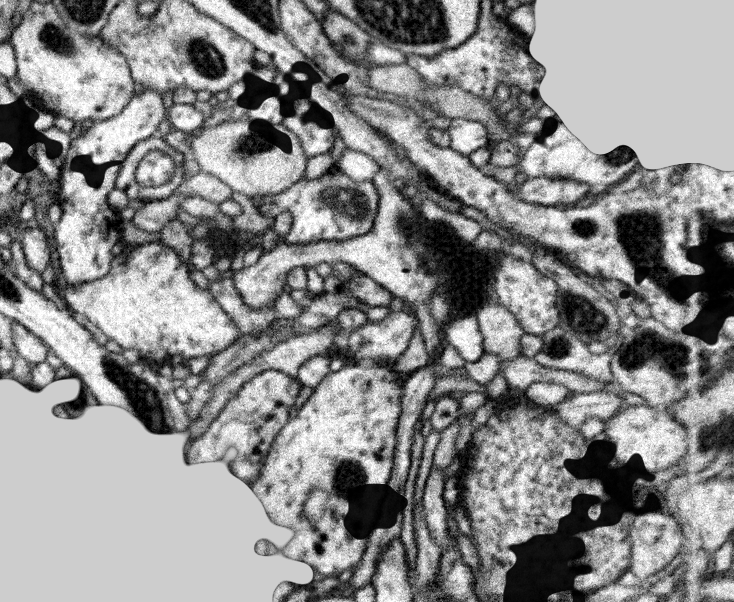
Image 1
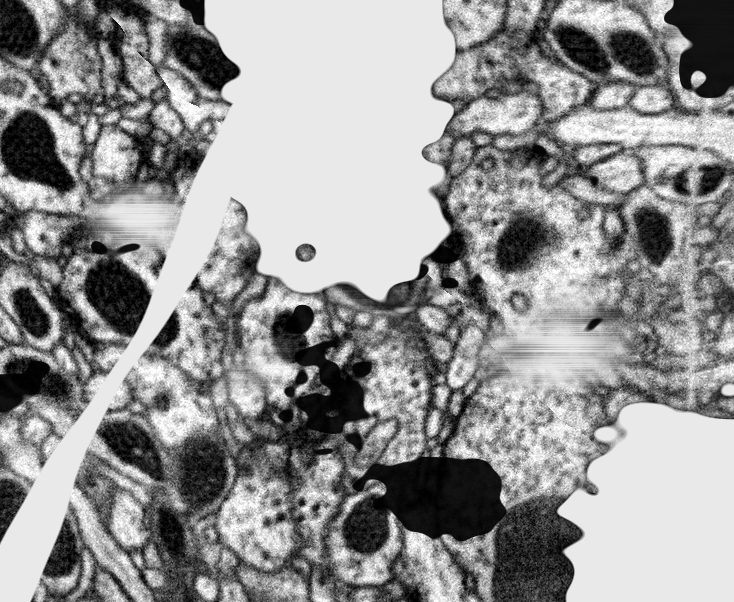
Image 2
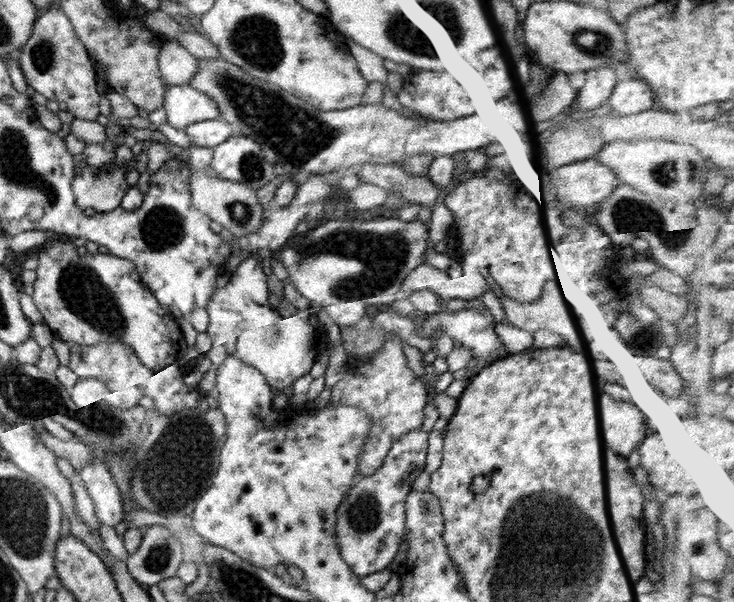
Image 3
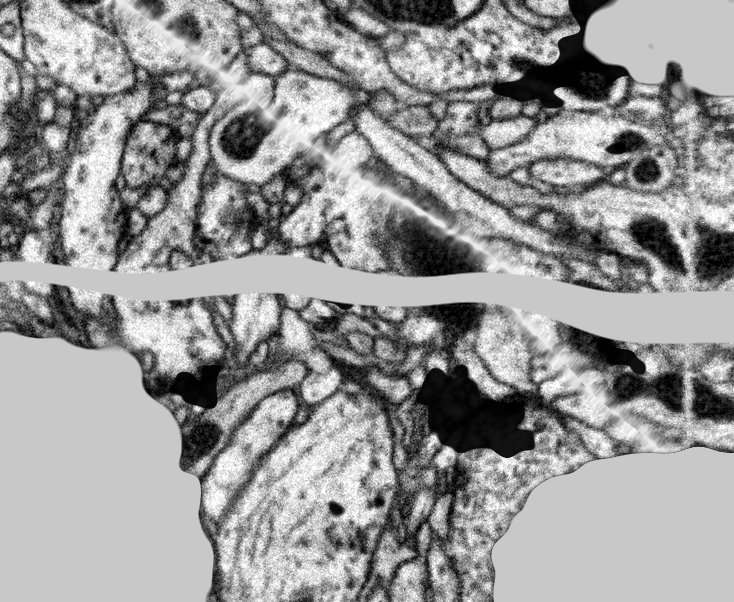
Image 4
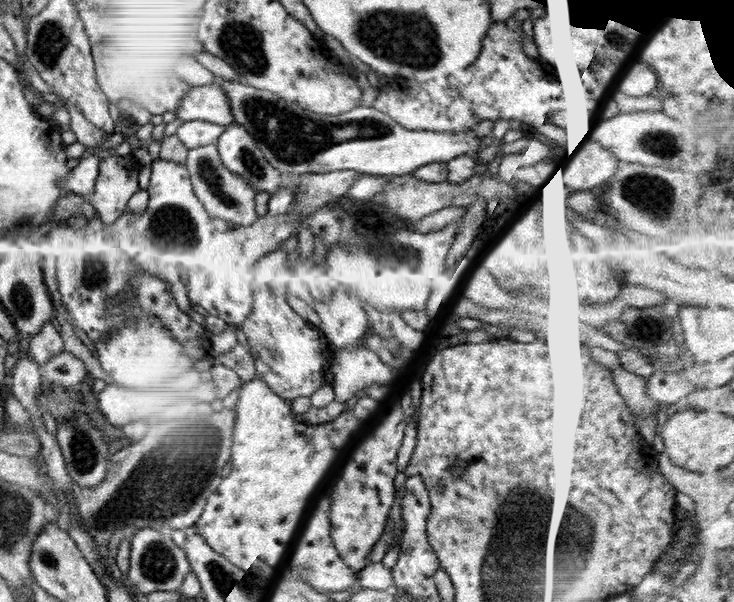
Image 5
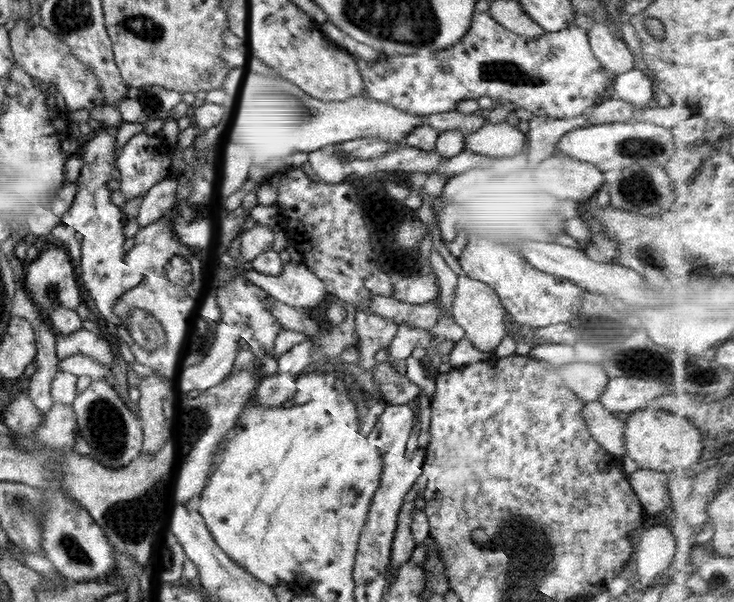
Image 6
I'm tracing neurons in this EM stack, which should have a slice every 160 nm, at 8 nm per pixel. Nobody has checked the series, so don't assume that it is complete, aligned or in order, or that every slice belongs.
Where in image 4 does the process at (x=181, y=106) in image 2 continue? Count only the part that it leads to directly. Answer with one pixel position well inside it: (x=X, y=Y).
(x=263, y=59)

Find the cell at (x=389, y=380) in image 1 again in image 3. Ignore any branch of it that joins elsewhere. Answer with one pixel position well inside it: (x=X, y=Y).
(x=273, y=501)

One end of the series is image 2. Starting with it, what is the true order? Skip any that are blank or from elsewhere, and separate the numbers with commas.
2, 3, 5, 6, 4, 1

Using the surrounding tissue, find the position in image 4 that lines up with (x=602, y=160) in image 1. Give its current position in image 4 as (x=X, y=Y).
(x=598, y=146)

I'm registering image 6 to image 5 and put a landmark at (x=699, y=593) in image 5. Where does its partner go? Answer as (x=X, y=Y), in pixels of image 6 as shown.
(x=672, y=597)

